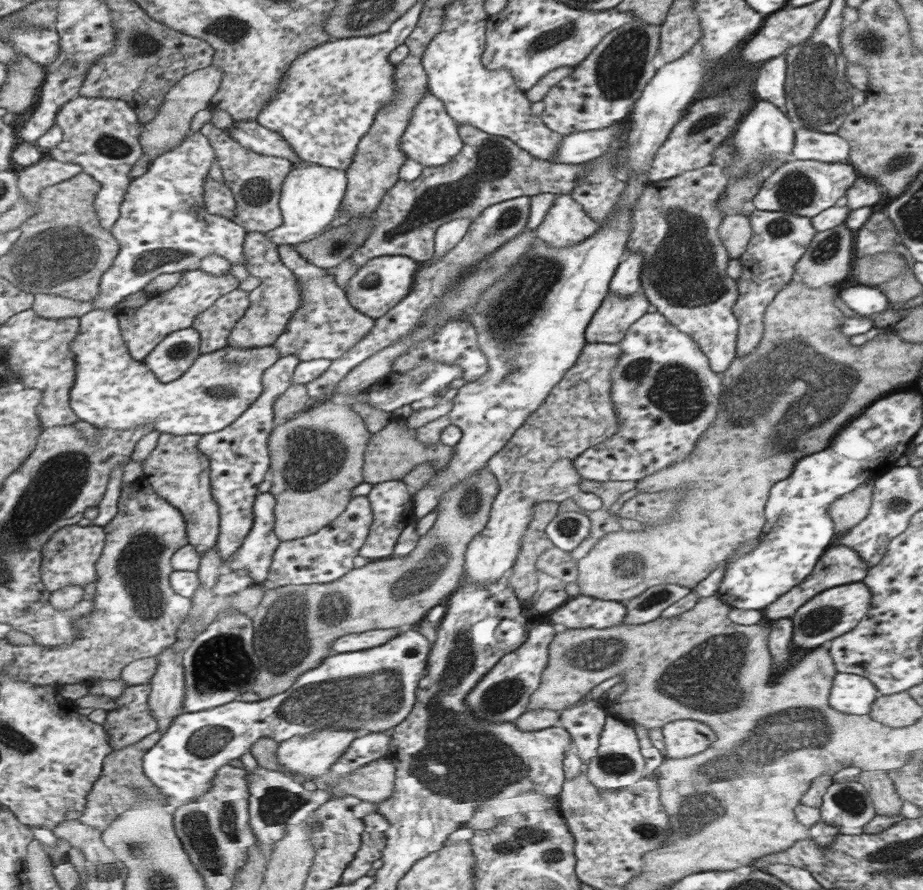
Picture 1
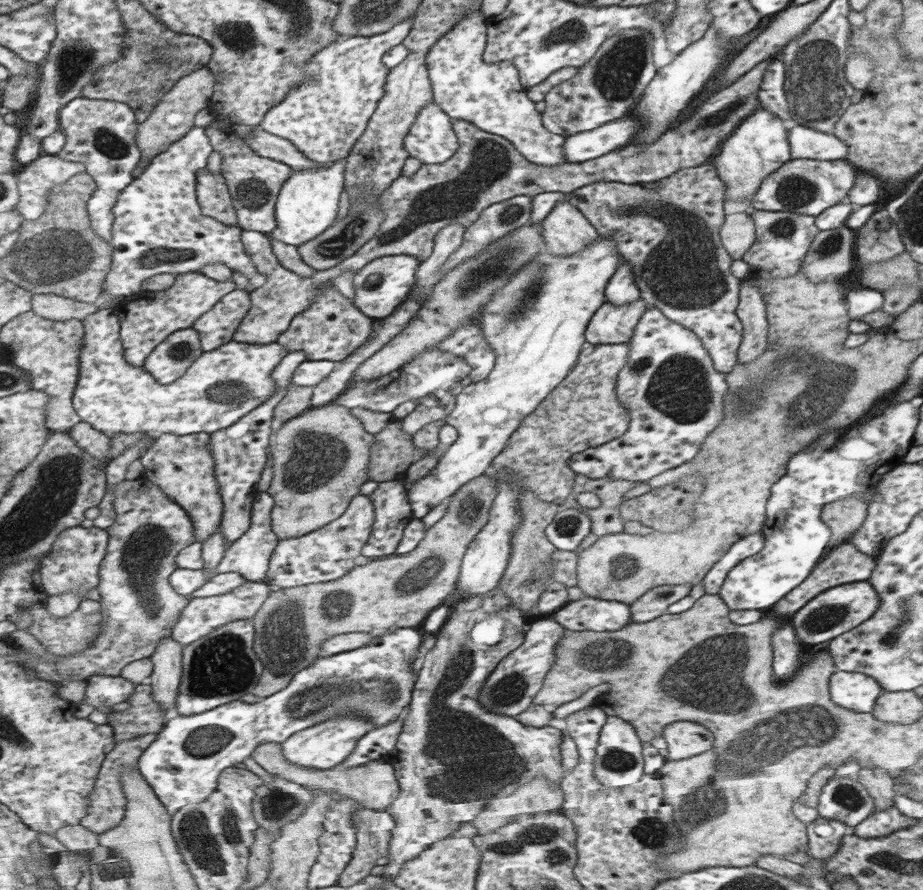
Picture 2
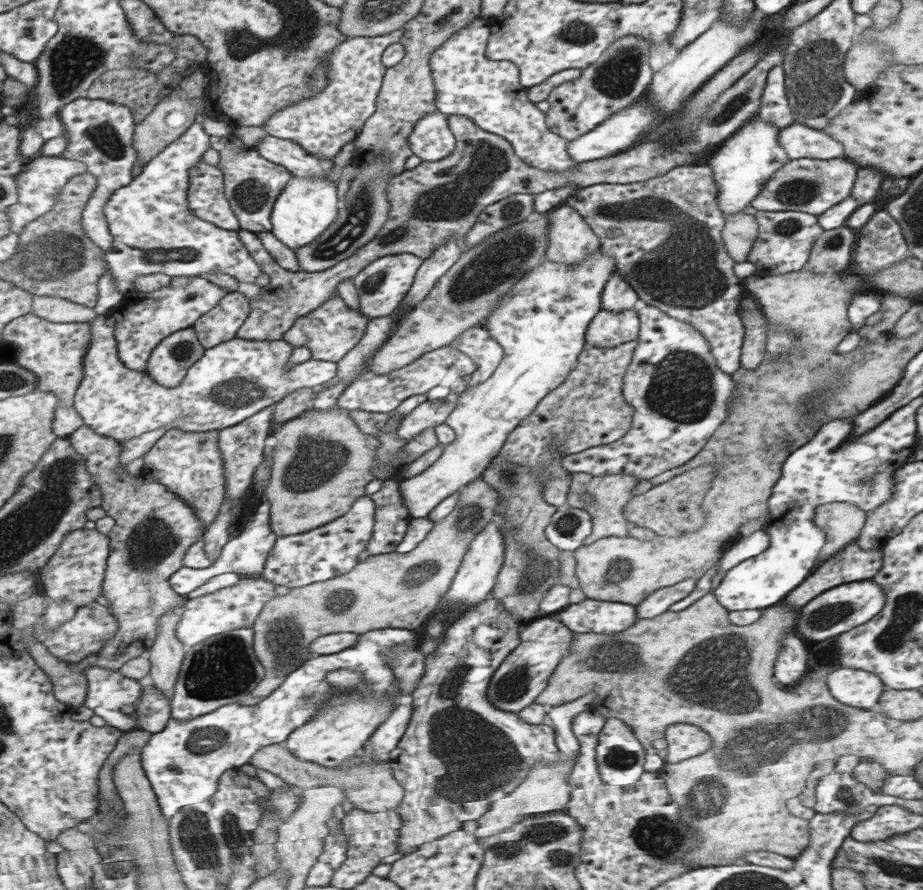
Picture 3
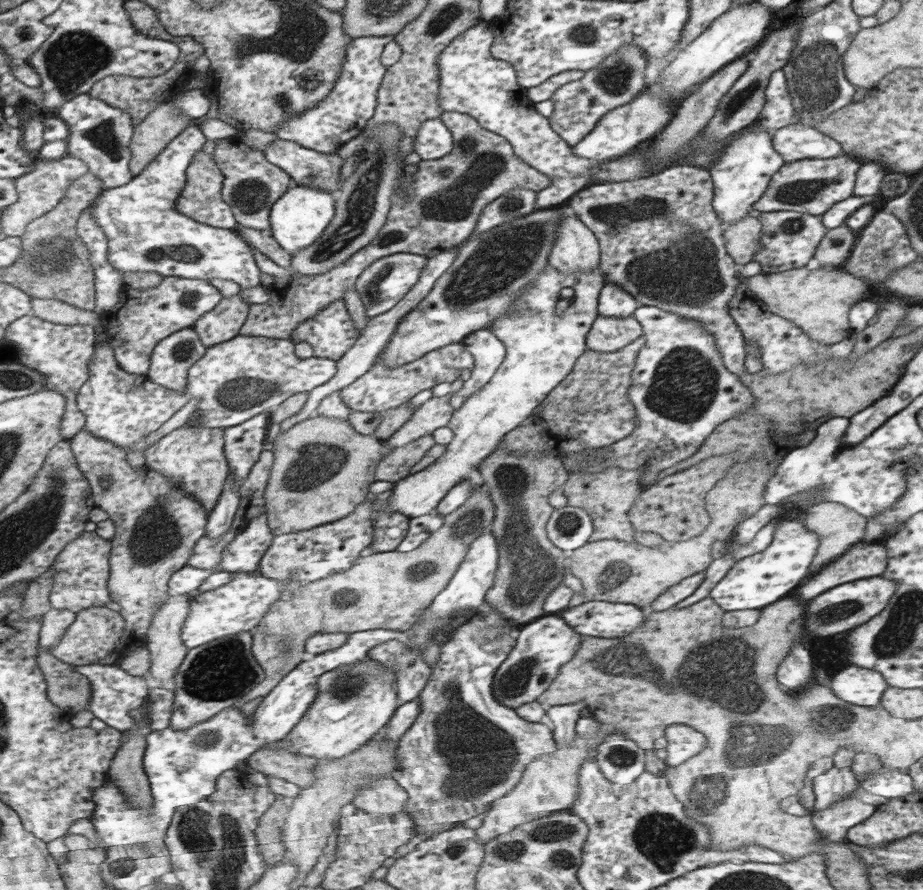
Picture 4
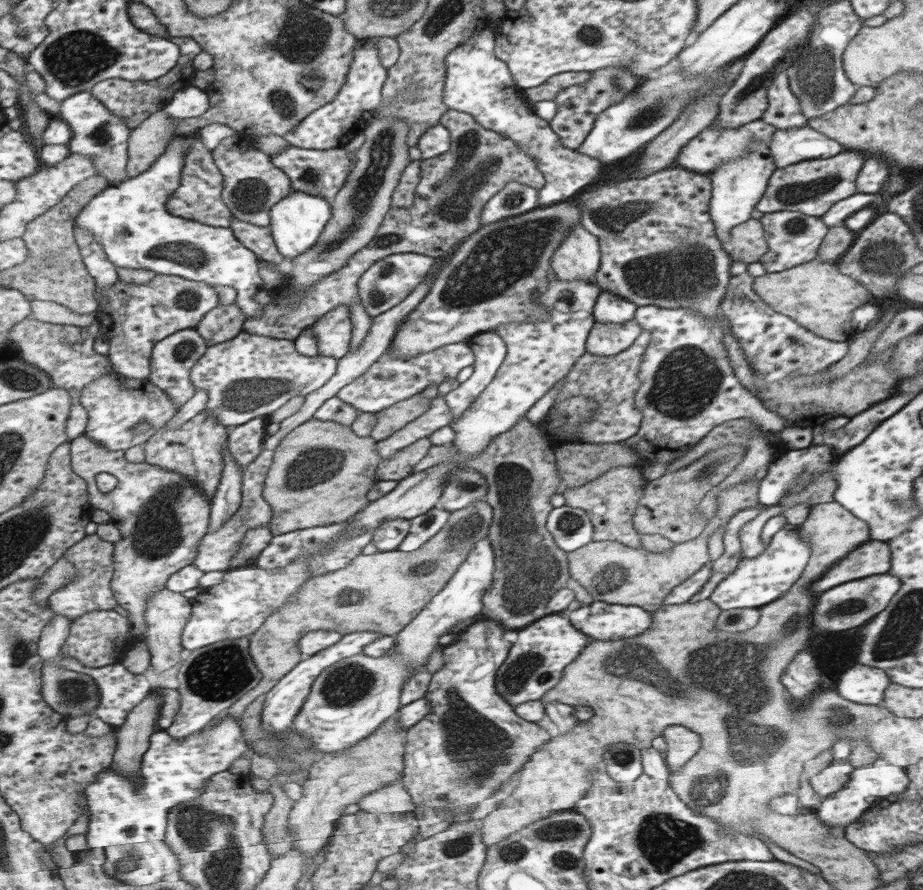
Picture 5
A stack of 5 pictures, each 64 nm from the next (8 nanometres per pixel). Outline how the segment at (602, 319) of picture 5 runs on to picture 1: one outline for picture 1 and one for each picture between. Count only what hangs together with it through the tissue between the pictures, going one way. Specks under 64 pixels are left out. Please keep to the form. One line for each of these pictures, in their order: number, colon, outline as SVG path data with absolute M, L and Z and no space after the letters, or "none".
1: M625 254L625 258L621 260L621 266L617 268L615 276L609 282L609 294L607 296L627 300L633 294L643 294L641 264L643 264L641 254Z
2: M619 266L605 288L605 302L611 306L627 306L641 298L641 290L633 280L631 266Z
3: M615 274L603 288L601 308L613 314L621 314L621 312L633 310L633 304L637 298L639 294L619 274Z
4: M603 286L601 296L599 296L599 306L597 312L603 318L615 318L615 320L623 320L623 318L631 318L635 314L635 298L625 292L619 286Z

